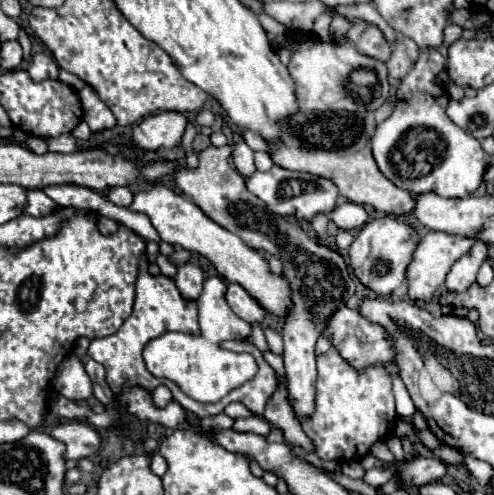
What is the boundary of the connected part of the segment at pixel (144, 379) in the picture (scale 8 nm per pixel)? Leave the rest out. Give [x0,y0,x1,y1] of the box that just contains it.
[89,258,199,392]

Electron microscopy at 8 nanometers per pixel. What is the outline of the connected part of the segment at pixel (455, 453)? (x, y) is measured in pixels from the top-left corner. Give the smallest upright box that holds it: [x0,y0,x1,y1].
[433,446,463,464]

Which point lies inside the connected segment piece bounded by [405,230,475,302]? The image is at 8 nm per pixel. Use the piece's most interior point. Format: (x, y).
(436, 252)

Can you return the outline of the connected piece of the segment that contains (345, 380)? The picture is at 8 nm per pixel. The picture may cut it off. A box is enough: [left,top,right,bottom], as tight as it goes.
[301,348,397,462]

